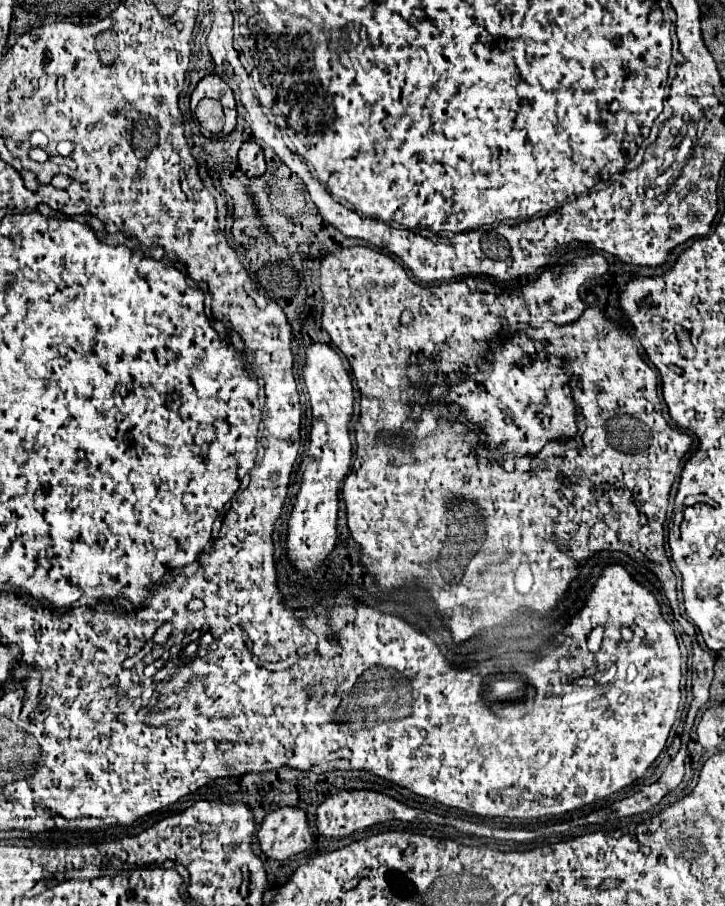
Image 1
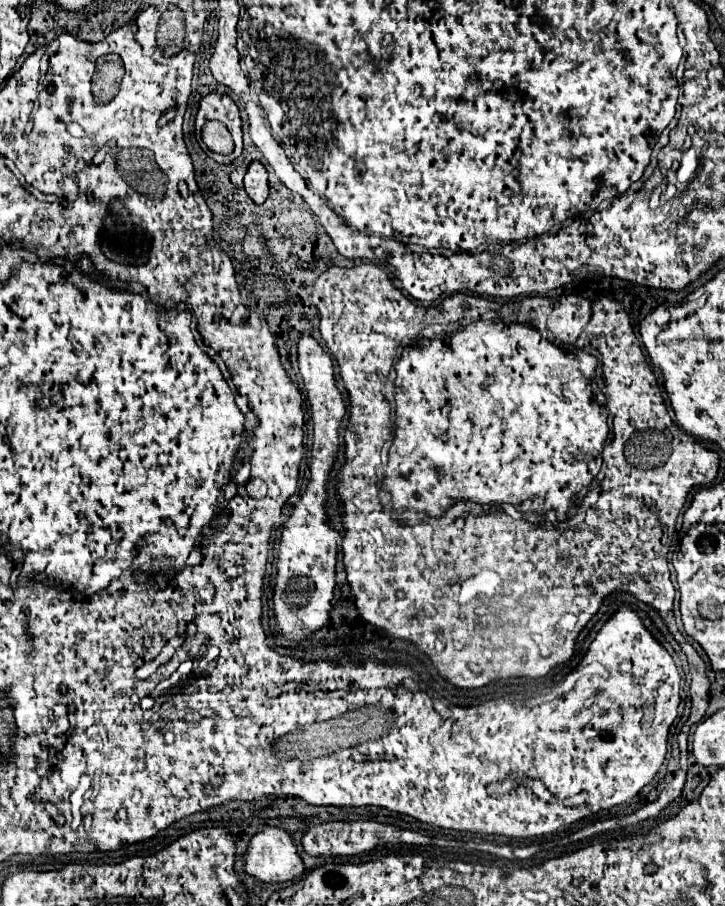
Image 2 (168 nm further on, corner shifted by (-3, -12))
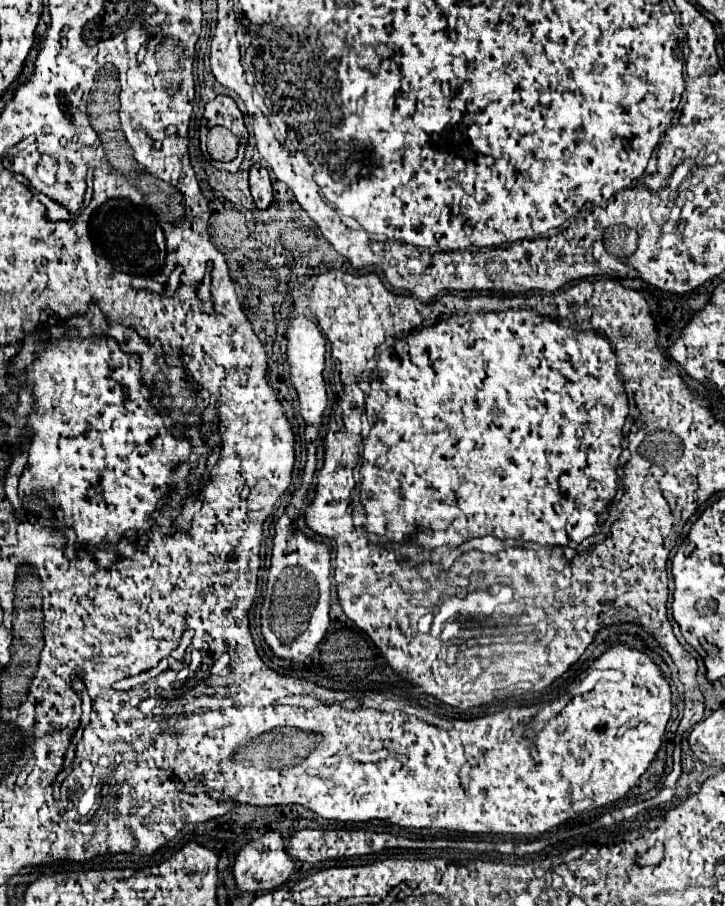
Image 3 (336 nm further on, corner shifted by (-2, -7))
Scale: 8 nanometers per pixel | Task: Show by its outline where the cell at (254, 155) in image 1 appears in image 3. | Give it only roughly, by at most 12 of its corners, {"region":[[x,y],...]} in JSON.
{"region":[[256,163],[250,169],[250,191],[258,209],[272,203],[268,171]]}

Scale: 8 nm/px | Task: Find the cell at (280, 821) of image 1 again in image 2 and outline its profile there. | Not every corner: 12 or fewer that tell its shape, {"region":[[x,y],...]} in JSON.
{"region":[[265,826],[251,838],[245,872],[289,882],[305,870],[293,836]]}

